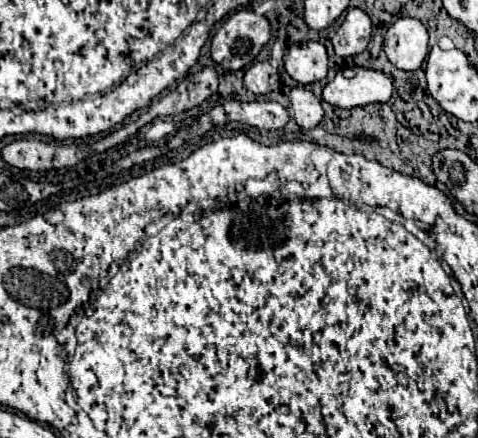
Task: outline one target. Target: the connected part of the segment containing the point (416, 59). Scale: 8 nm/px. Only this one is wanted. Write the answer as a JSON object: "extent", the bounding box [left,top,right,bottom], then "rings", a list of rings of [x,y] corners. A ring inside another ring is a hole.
{"extent":[383,17,429,71],"rings":[[[401,17],[387,29],[383,49],[397,69],[417,71],[429,53],[427,41],[427,29],[419,19]]]}

